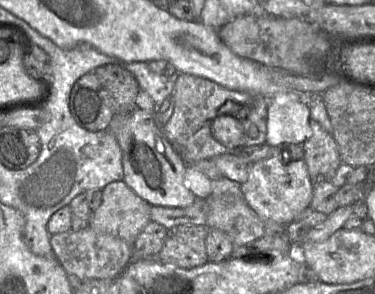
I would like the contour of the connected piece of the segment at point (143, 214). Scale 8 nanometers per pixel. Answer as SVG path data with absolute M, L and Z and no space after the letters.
M124 181L111 182L102 189L102 202L91 212L89 227L134 244L151 221L151 206Z

